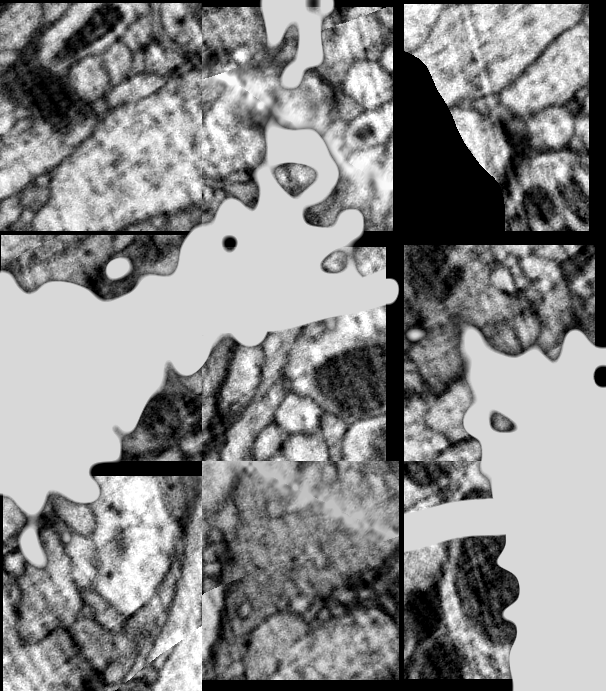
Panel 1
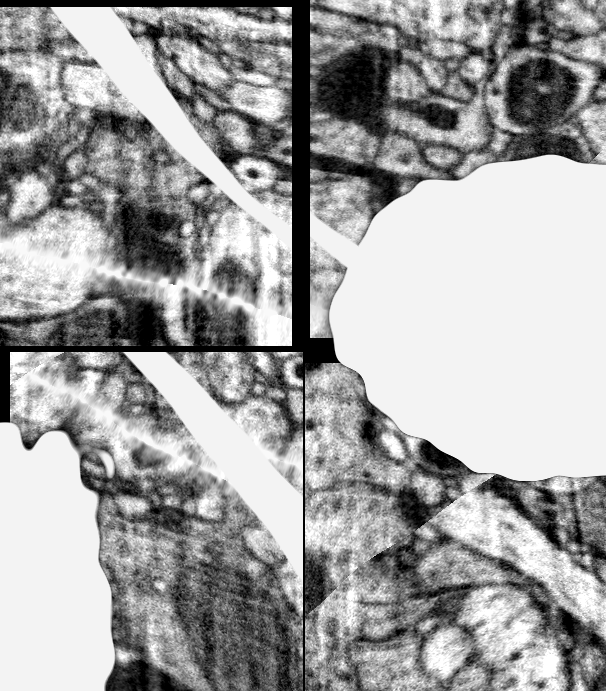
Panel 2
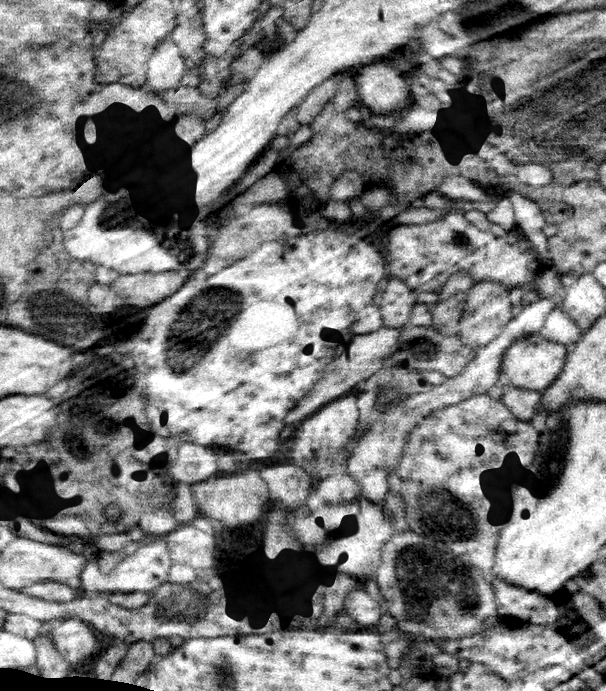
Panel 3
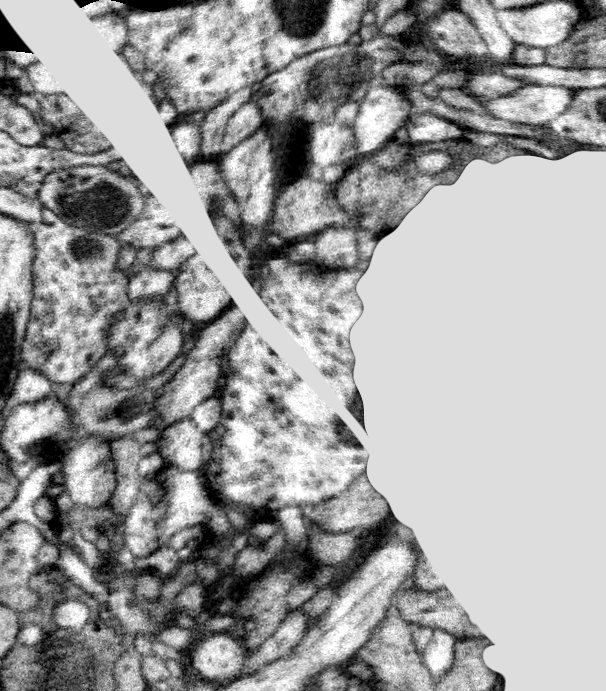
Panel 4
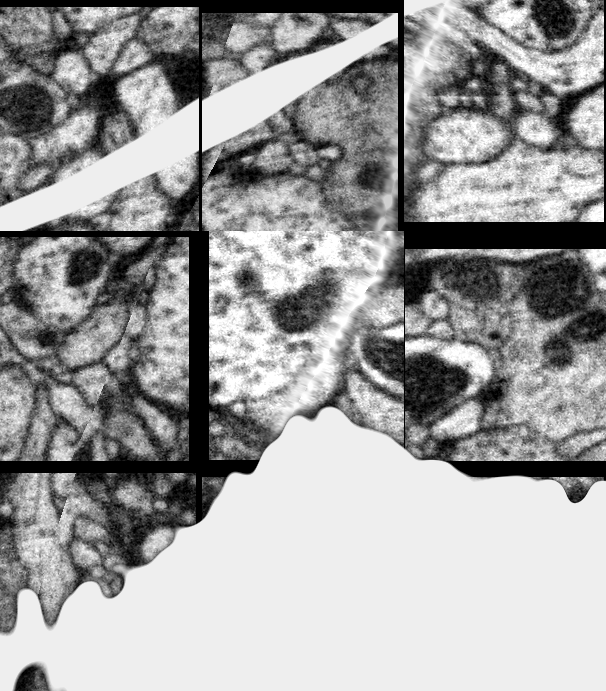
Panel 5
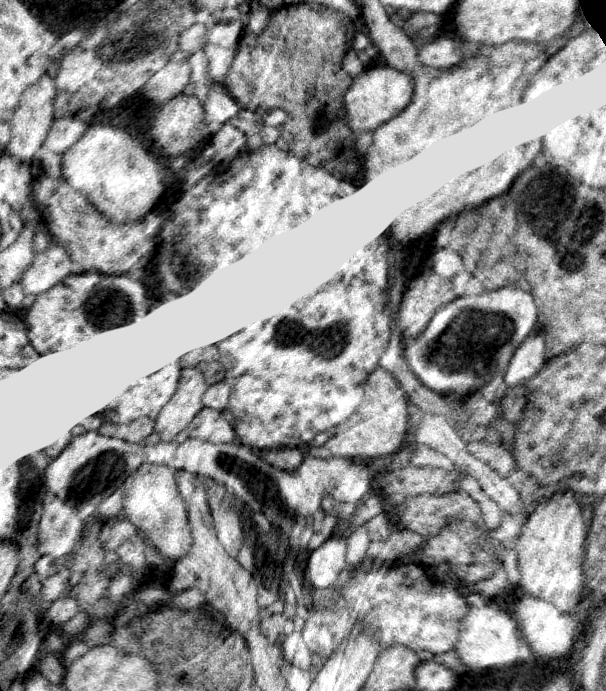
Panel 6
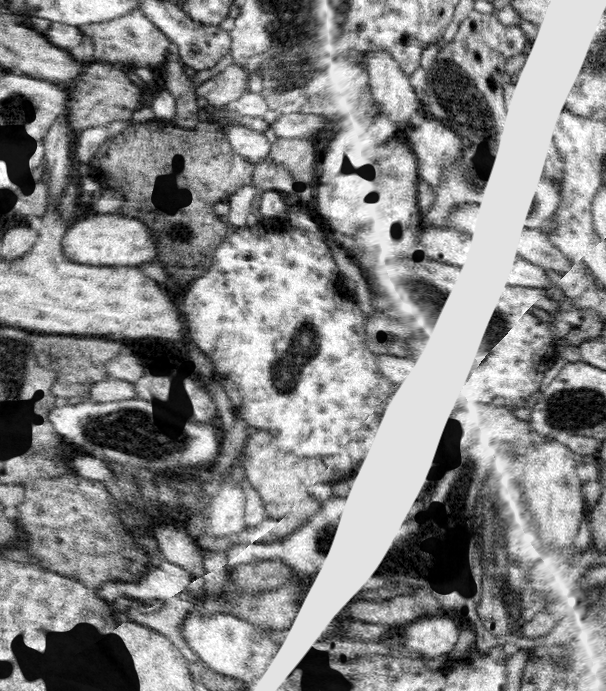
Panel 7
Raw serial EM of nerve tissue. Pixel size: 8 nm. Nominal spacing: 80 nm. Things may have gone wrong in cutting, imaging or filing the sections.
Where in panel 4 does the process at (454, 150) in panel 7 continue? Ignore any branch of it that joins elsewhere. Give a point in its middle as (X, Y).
(185, 139)

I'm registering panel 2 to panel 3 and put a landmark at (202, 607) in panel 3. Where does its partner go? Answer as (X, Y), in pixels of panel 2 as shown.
(314, 38)

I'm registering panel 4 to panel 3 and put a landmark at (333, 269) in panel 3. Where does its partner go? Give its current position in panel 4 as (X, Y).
(261, 465)

